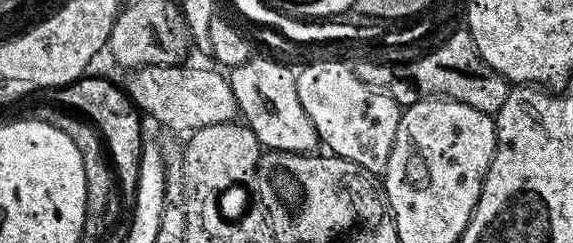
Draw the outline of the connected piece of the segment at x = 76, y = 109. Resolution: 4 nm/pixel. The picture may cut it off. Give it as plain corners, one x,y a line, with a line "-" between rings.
80,77
66,87
60,87
54,92
54,102
60,108
74,113
80,119
86,119
96,131
99,132
104,144
106,154
113,164
113,175
123,187
135,185
139,175
140,155
143,151
145,129
139,124
141,111
132,102
131,96
119,88
117,84
107,79
87,79

